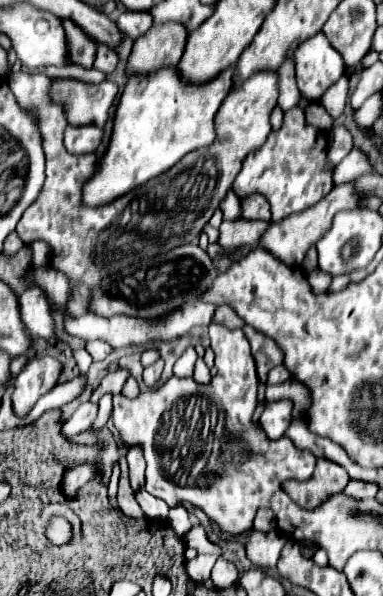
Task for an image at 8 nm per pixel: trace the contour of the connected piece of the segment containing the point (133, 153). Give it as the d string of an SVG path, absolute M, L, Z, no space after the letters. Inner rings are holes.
M234 67L222 71L216 79L212 79L206 85L186 85L180 81L176 69L160 69L156 73L144 75L144 77L132 77L124 93L120 95L116 113L114 113L114 125L112 125L112 135L108 141L108 147L104 155L98 159L98 169L86 179L82 187L82 205L86 207L102 207L106 203L112 203L114 199L126 195L130 189L144 185L146 181L166 173L172 165L176 165L186 153L206 147L214 141L214 115L218 107L222 105L224 97L230 93L234 85Z

